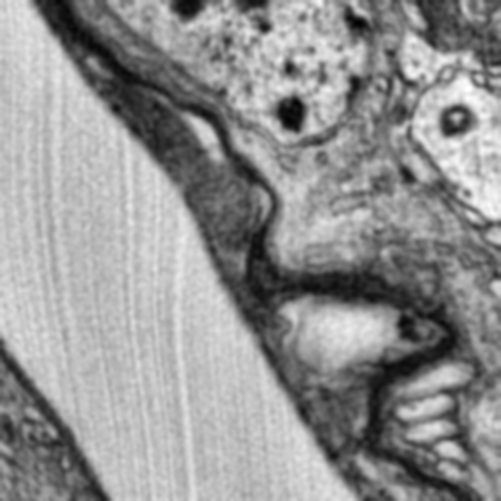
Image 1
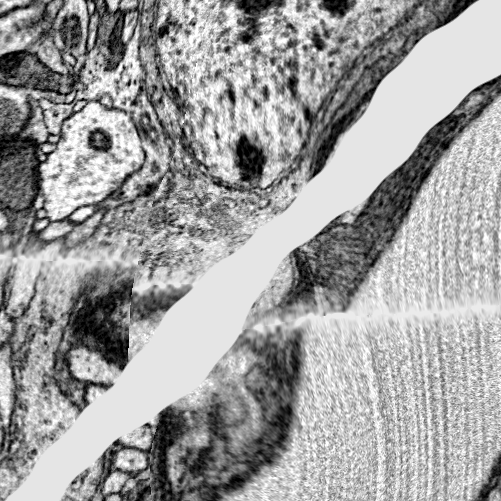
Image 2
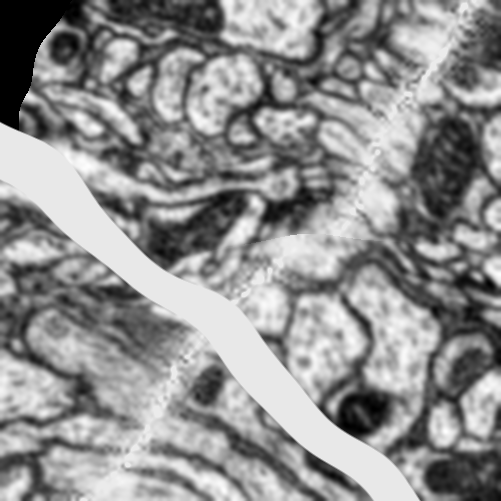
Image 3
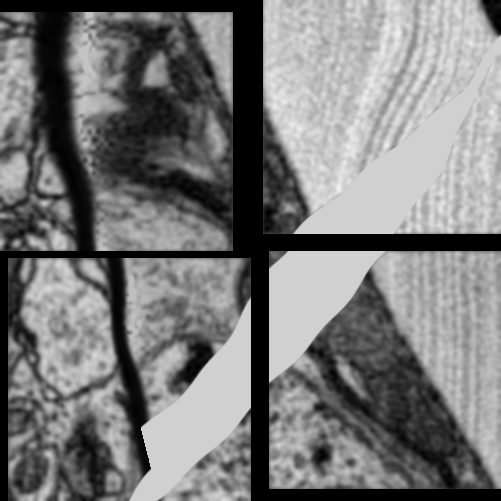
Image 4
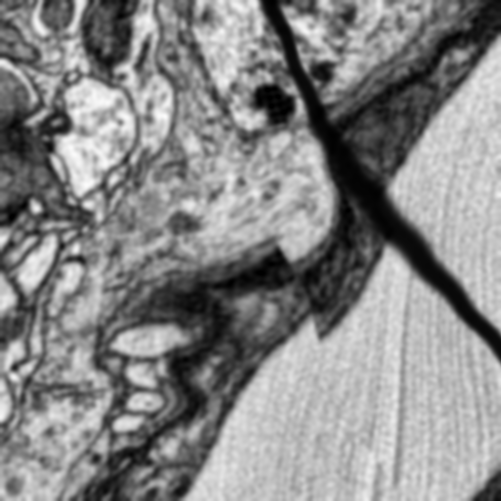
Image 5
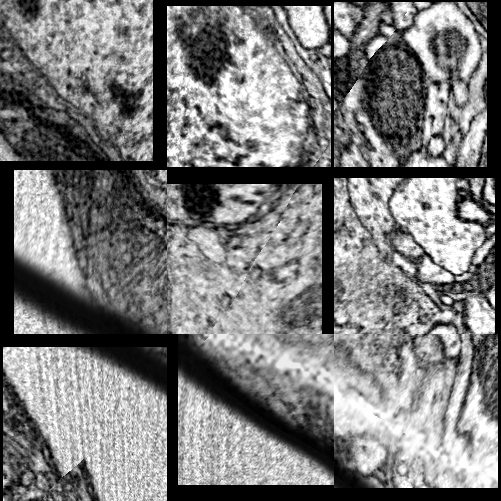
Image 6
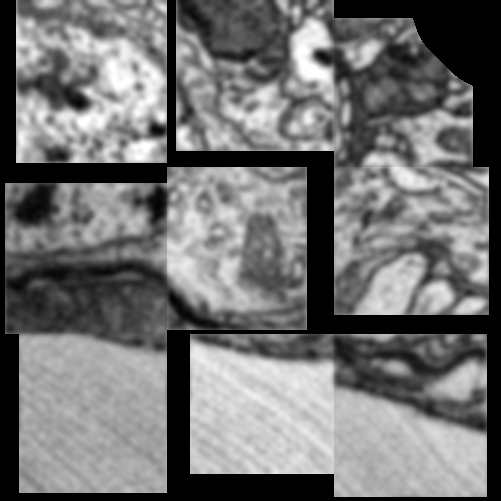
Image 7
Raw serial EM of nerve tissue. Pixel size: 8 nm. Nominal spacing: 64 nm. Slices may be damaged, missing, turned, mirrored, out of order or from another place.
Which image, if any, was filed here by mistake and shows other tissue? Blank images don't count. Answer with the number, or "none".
3

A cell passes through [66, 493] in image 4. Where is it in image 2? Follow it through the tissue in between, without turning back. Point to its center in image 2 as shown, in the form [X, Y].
[94, 19]

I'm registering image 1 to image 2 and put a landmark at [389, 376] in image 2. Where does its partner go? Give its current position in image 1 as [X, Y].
[156, 330]

